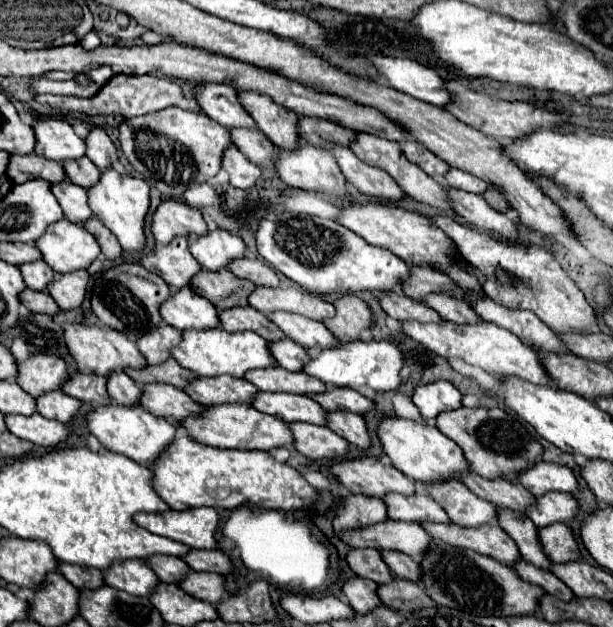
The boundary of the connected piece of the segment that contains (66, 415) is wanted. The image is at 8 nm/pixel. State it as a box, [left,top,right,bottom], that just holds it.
[35,390,81,424]

